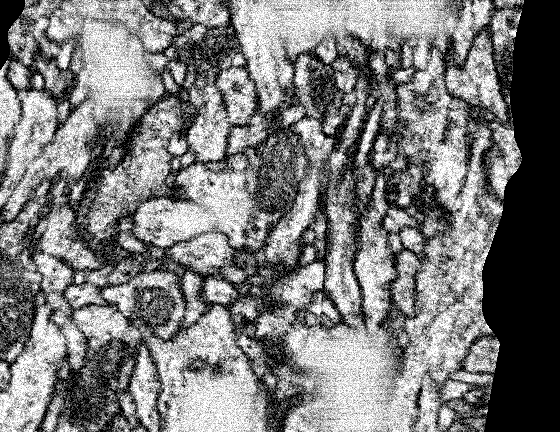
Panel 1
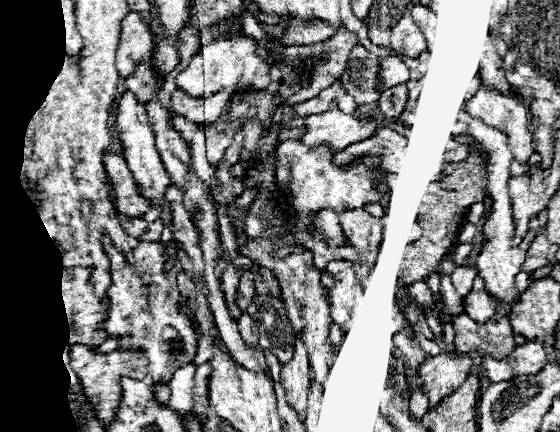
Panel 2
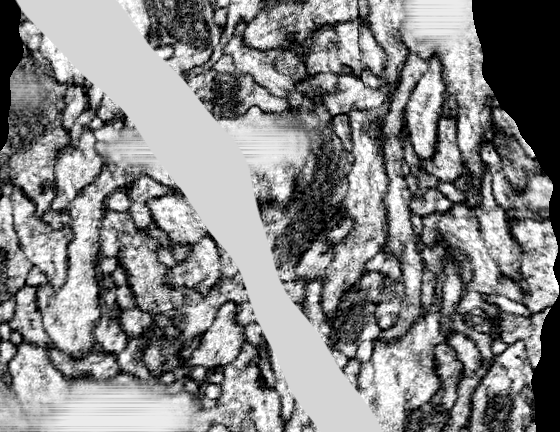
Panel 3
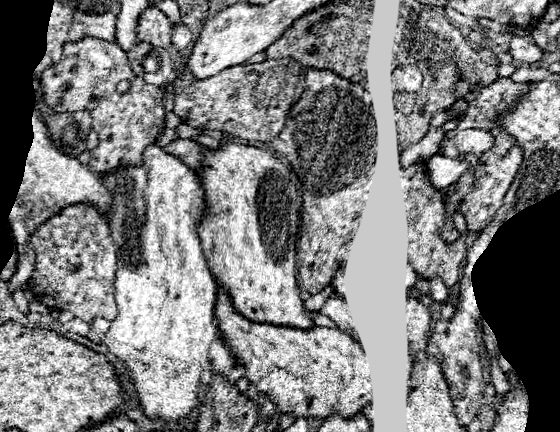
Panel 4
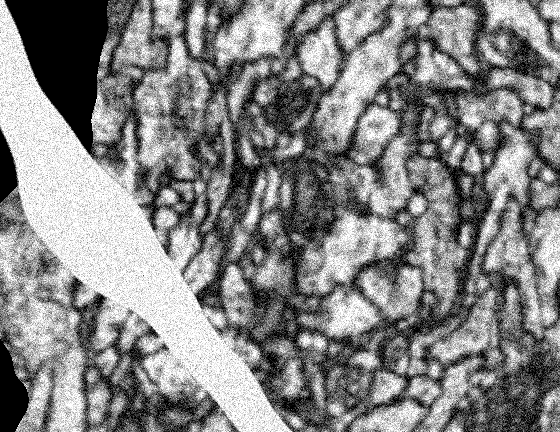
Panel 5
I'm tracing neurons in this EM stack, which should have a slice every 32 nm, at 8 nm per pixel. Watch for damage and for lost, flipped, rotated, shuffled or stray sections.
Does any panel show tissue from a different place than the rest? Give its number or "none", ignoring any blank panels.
4

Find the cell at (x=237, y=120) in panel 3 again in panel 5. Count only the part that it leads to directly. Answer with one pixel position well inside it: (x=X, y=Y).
(x=344, y=317)

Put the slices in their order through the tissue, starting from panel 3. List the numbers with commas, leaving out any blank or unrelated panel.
3, 2, 5, 1

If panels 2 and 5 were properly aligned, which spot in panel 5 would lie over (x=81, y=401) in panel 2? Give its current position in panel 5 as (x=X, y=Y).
(x=126, y=15)

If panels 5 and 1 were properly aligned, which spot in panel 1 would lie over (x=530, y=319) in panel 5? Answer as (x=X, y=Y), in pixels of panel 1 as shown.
(x=12, y=214)

